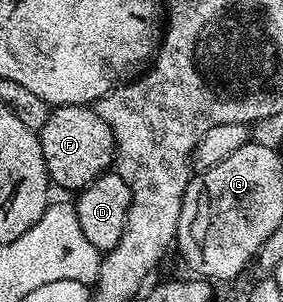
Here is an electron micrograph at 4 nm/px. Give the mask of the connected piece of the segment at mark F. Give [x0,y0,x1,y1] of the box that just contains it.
[38,105,116,191]

